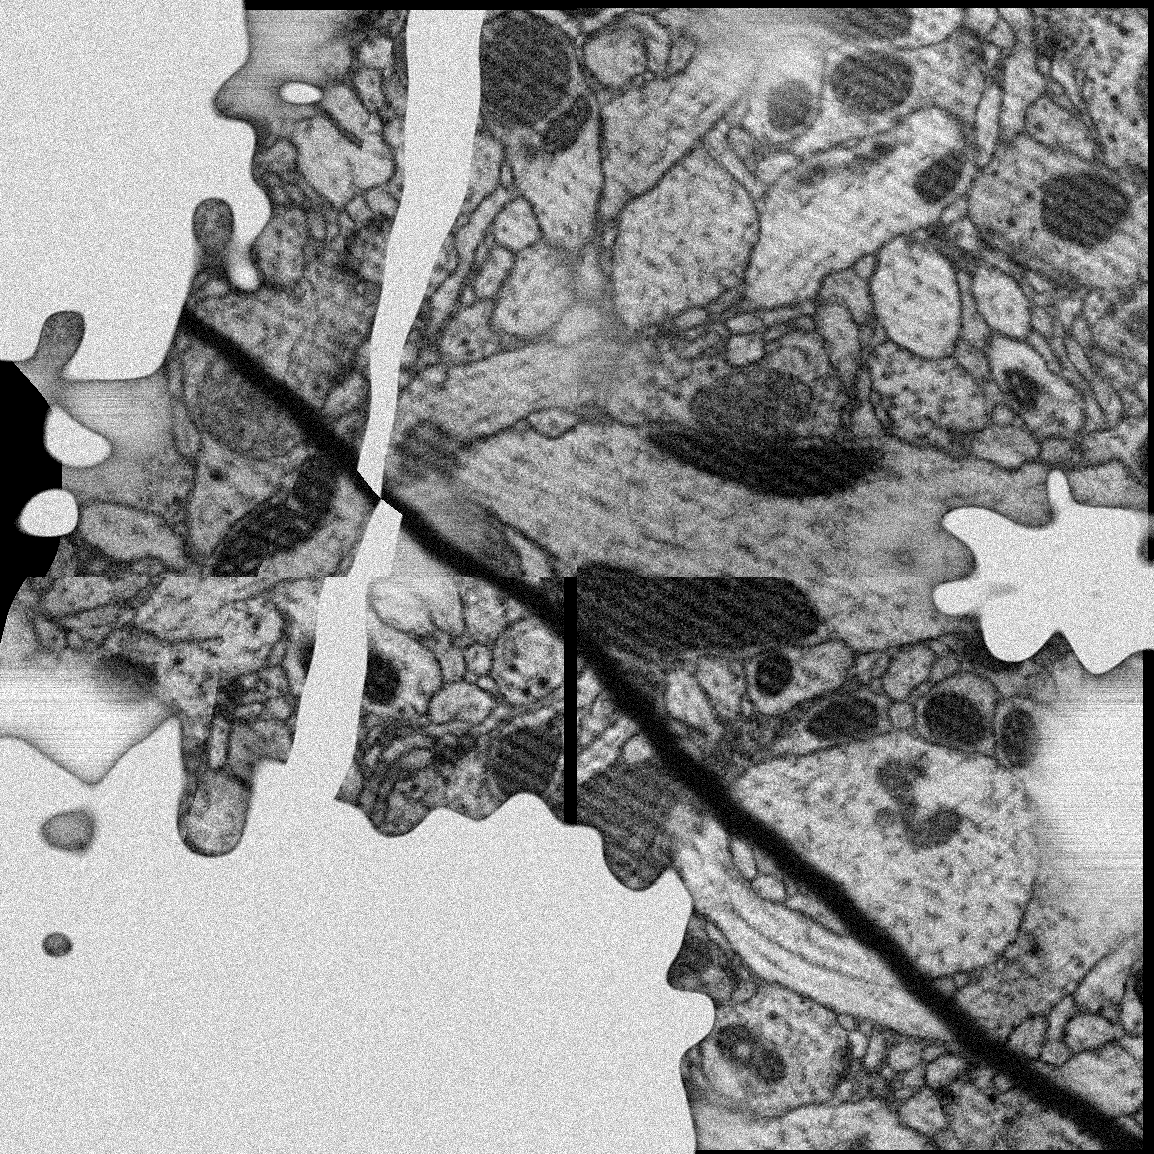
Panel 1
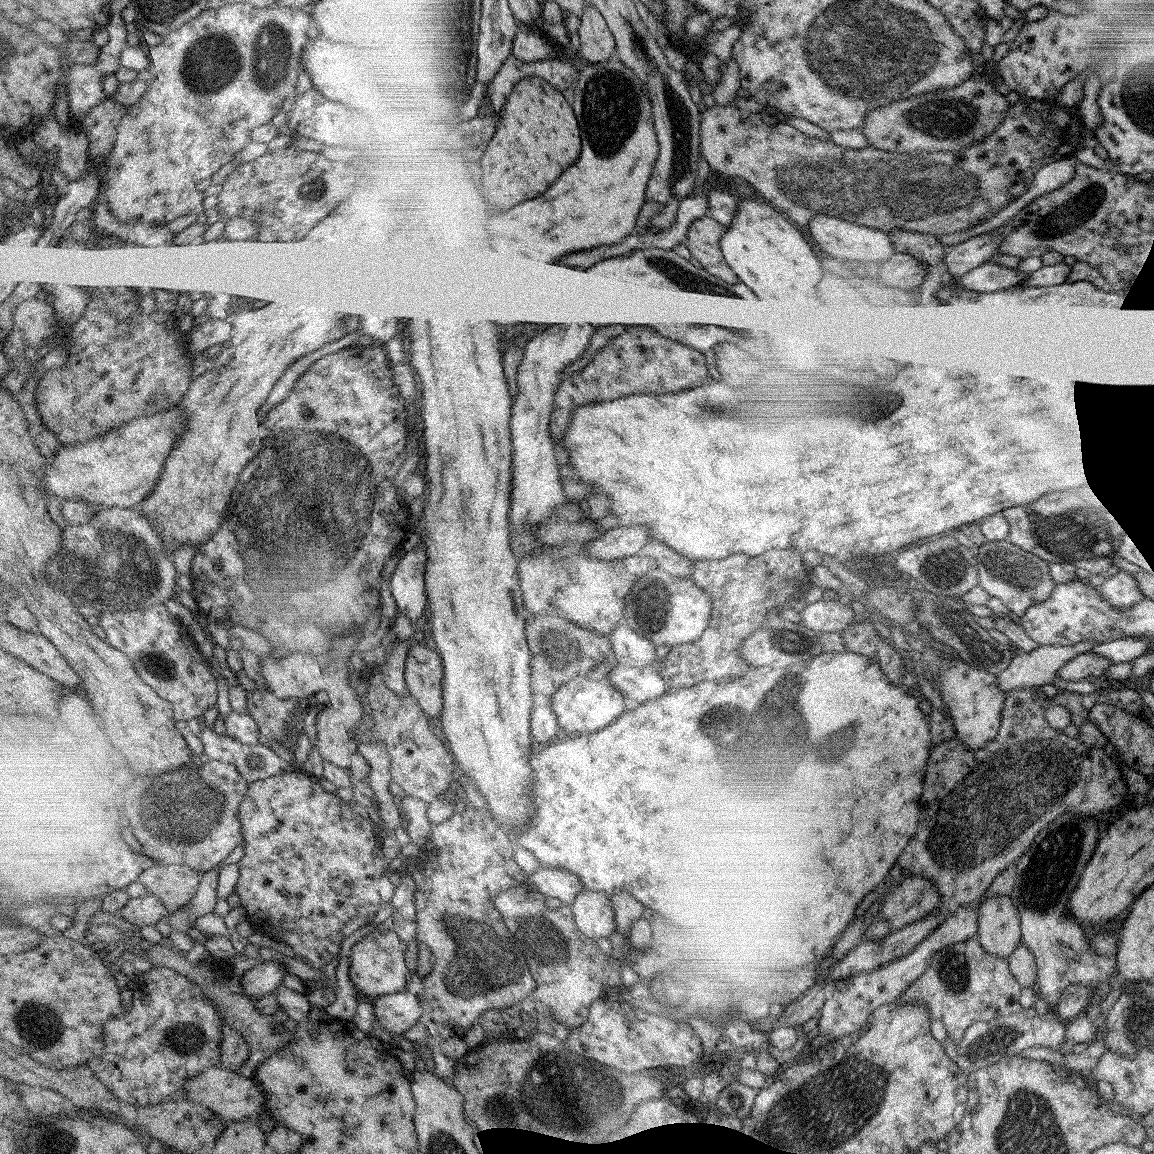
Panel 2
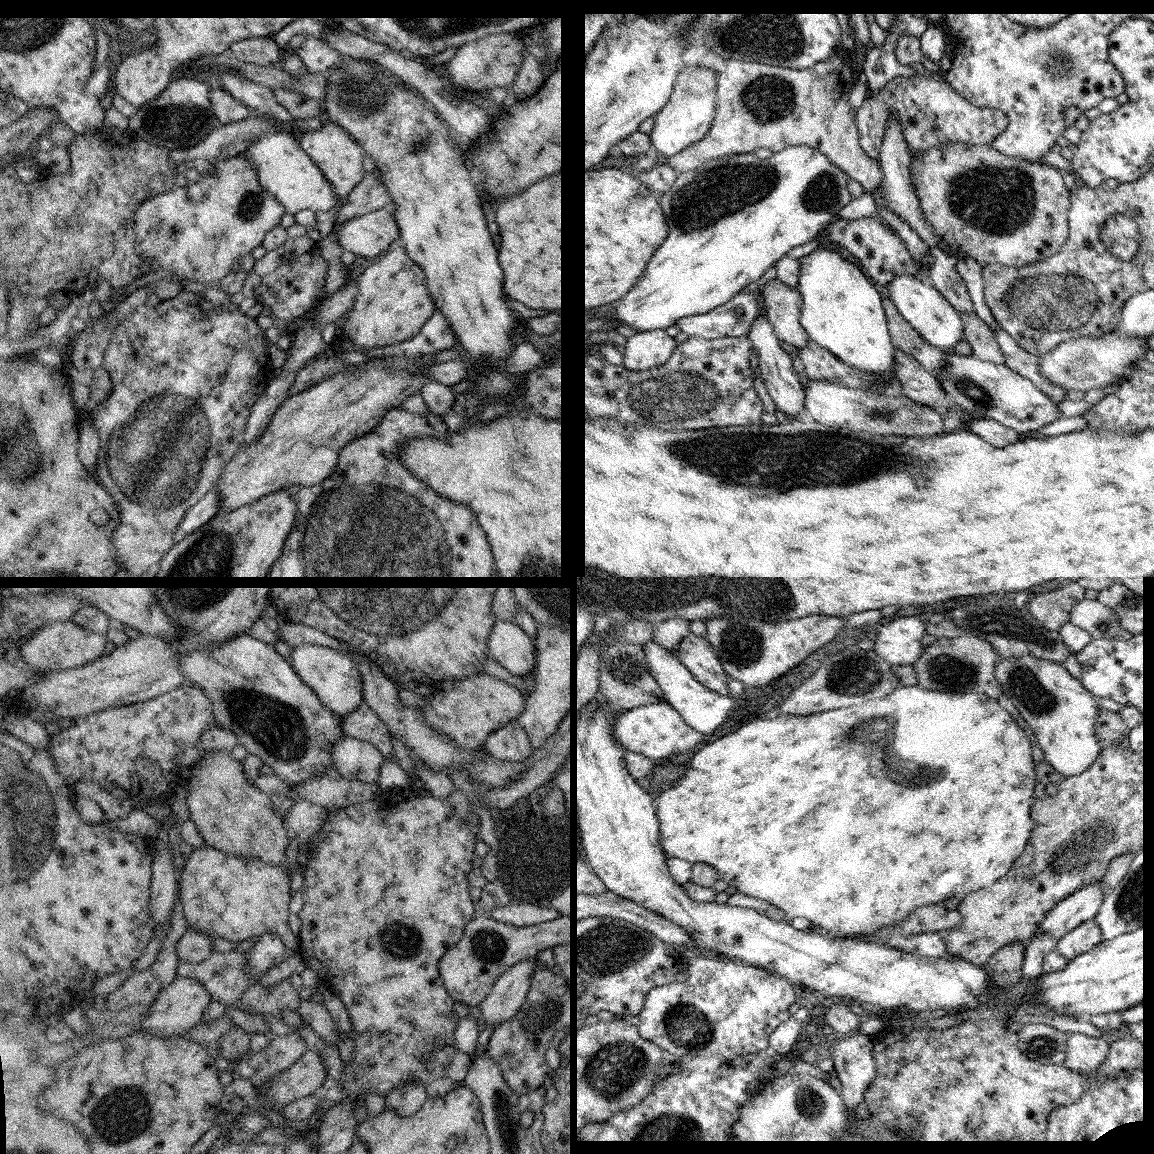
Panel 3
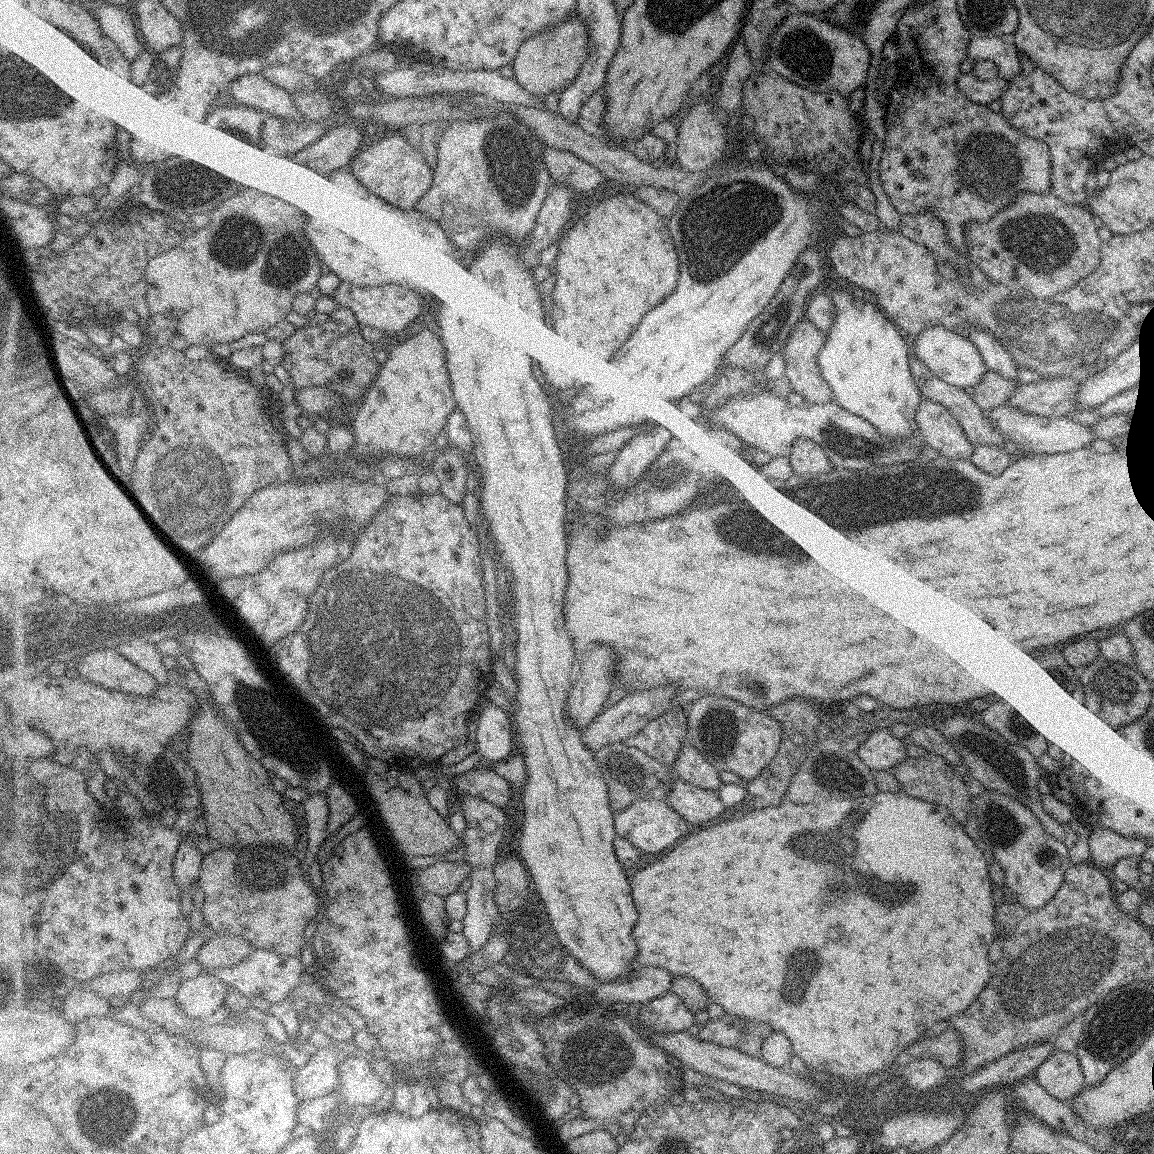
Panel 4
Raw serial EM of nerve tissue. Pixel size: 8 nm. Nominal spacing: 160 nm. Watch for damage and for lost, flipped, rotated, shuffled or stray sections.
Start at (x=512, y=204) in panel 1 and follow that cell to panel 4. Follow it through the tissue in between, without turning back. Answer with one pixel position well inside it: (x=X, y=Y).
(x=391, y=308)

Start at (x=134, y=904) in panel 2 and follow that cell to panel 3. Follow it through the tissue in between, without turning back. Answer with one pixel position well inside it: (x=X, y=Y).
(x=183, y=1007)

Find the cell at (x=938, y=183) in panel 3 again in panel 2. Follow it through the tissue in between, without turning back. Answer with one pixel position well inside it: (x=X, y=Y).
(x=946, y=121)

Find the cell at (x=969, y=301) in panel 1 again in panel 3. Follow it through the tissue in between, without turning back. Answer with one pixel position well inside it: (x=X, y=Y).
(x=906, y=338)

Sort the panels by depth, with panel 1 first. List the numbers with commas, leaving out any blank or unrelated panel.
1, 3, 4, 2

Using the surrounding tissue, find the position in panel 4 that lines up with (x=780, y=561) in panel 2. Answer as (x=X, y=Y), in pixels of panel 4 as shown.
(x=844, y=693)

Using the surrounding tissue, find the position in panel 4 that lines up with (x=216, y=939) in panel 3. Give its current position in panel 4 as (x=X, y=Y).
(x=226, y=953)

